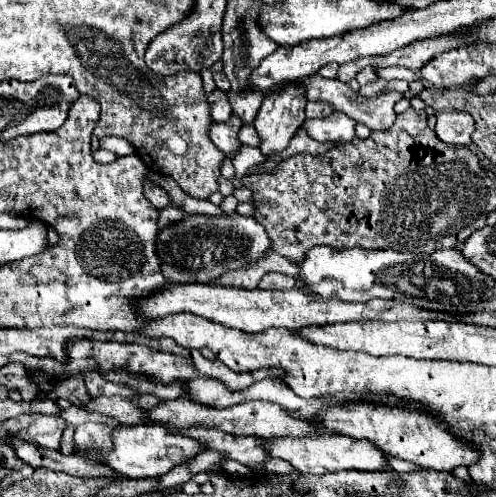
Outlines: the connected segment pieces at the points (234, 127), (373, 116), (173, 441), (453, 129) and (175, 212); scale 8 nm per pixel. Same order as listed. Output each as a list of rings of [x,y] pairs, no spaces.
[[[232,115],[232,117],[226,121],[226,125],[212,121],[208,133],[210,133],[212,143],[214,143],[224,155],[230,155],[230,153],[234,153],[234,151],[240,149],[240,141],[238,141],[238,131],[240,131],[240,127],[242,127],[242,121],[238,121],[238,117]]]
[[[318,73],[300,79],[298,85],[304,87],[304,97],[308,101],[326,101],[326,103],[332,103],[336,107],[336,111],[346,113],[350,119],[354,119],[358,123],[364,123],[370,129],[390,129],[394,125],[394,121],[396,121],[394,103],[402,97],[396,91],[394,93],[388,93],[388,95],[380,95],[380,97],[362,97],[360,93],[352,91],[348,83],[342,83],[338,79],[326,79],[326,77],[318,75]]]
[[[118,425],[112,431],[112,449],[108,453],[100,451],[96,457],[100,461],[106,459],[106,465],[126,477],[160,477],[172,467],[182,465],[182,461],[194,457],[200,449],[202,445],[198,441],[182,435],[172,435],[162,425]]]
[[[436,113],[436,135],[448,145],[468,147],[472,143],[470,135],[474,133],[474,121],[468,113]]]
[[[168,205],[168,207],[160,209],[160,215],[158,215],[158,229],[164,229],[164,227],[168,227],[168,225],[172,225],[172,223],[182,221],[182,219],[184,219],[184,213],[182,213],[178,207]]]

